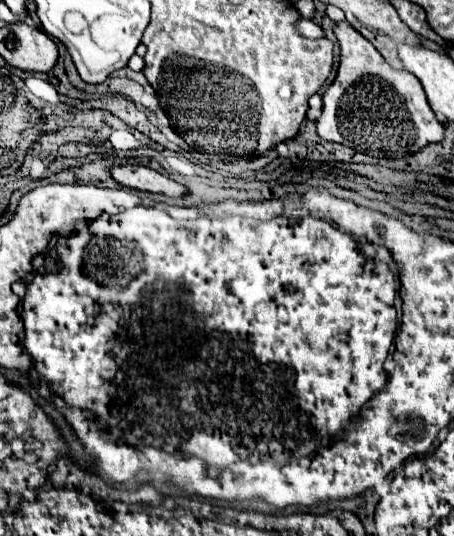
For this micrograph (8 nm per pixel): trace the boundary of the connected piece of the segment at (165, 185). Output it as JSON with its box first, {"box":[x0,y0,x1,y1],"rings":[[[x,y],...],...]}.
{"box":[111,164,189,198],"rings":[[[139,164],[115,166],[111,170],[111,174],[121,186],[127,186],[133,190],[165,194],[169,198],[181,198],[181,196],[189,194],[189,190],[183,184],[179,184],[173,178],[167,178],[167,176],[147,168],[147,166],[139,166]]]}

